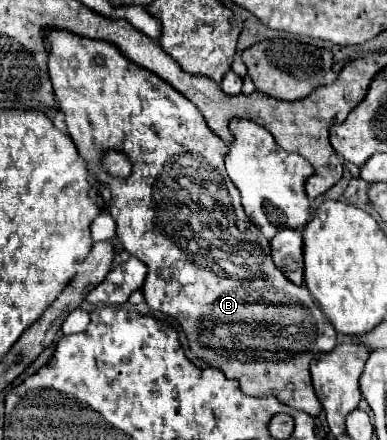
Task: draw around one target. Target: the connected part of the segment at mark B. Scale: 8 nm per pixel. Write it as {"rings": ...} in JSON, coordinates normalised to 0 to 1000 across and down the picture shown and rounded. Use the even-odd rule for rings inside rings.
{"rings":[[[121,70],[121,93],[127,93],[127,170],[137,184],[137,202],[142,202],[142,220],[147,234],[158,243],[158,252],[168,257],[168,280],[178,289],[178,307],[189,316],[189,325],[199,330],[204,352],[225,366],[225,380],[235,384],[235,393],[251,402],[251,411],[261,416],[261,425],[287,434],[287,452],[271,461],[271,475],[287,484],[287,493],[297,498],[302,511],[302,539],[318,557],[323,570],[333,570],[344,584],[364,589],[380,602],[380,630],[375,643],[364,652],[370,675],[380,684],[380,693],[395,707],[416,707],[426,716],[442,716],[468,748],[478,752],[483,770],[488,770],[488,789],[494,798],[525,816],[530,825],[540,825],[545,834],[561,834],[566,843],[581,848],[587,861],[612,861],[618,866],[618,884],[638,898],[654,902],[690,902],[705,898],[716,902],[726,916],[742,916],[757,930],[788,934],[804,948],[819,948],[829,939],[829,916],[809,889],[804,875],[804,852],[798,852],[798,830],[804,816],[824,802],[845,802],[866,789],[866,770],[871,757],[860,748],[860,739],[845,730],[845,720],[835,716],[824,689],[809,680],[809,670],[793,661],[793,652],[767,652],[757,648],[705,598],[700,589],[700,566],[695,566],[695,548],[685,543],[685,534],[669,525],[669,516],[659,516],[659,507],[649,507],[649,498],[633,489],[628,470],[623,470],[623,448],[612,425],[602,420],[602,411],[592,407],[587,389],[581,389],[581,352],[592,348],[592,334],[581,330],[581,320],[571,311],[561,311],[530,280],[519,252],[473,216],[463,216],[463,207],[452,207],[442,193],[421,189],[421,180],[411,180],[401,166],[354,152],[349,143],[328,139],[328,130],[318,130],[307,120],[307,111],[276,93],[245,93],[245,89],[225,89],[225,84],[199,84],[178,70]],[[276,343],[307,343],[323,348],[339,366],[339,398],[313,407],[313,402],[292,402],[282,398],[266,375],[261,361]],[[654,807],[664,807],[669,816],[654,820]]]}

